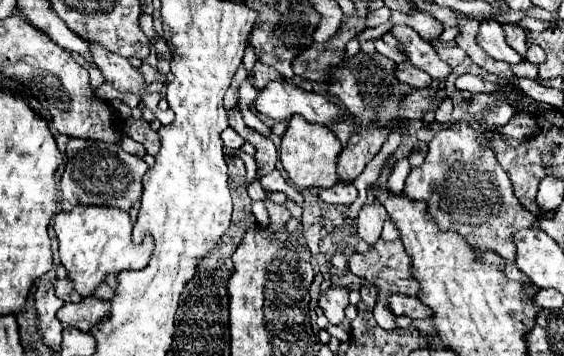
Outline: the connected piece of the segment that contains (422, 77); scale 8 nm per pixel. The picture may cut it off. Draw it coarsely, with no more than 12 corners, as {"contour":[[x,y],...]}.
{"contour":[[409,59],[397,63],[397,79],[415,91],[429,87],[429,73]]}

